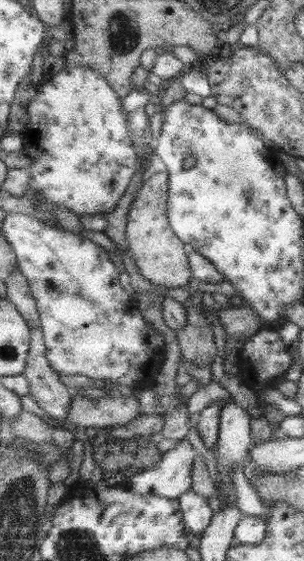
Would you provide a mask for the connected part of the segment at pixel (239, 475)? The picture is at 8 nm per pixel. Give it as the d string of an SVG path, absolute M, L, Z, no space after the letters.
M243 463L232 472L231 480L236 490L236 498L238 498L236 506L243 515L264 517L269 514L269 510L262 503L251 481L246 478Z

